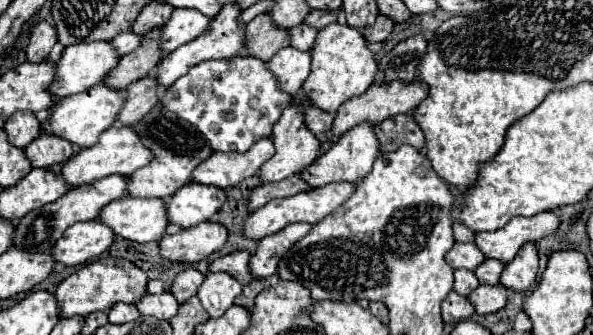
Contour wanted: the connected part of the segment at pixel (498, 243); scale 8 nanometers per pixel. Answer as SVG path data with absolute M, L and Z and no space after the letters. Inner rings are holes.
M541 212L535 216L517 216L505 228L497 232L479 232L475 244L487 258L497 258L503 264L515 258L517 250L525 242L539 242L543 236L553 234L559 228L559 218L555 212Z

